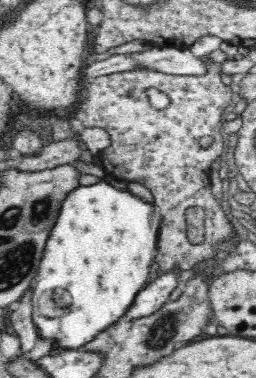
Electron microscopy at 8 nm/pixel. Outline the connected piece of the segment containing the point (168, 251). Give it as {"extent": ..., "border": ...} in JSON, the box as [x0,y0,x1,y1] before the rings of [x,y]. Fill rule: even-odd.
{"extent":[70,55,238,273],"border":[[[209,55],[198,57],[198,60],[206,66],[205,72],[200,75],[172,75],[149,69],[145,65],[136,65],[132,70],[96,77],[87,85],[88,97],[80,101],[70,114],[70,117],[80,121],[84,128],[98,127],[104,129],[110,136],[108,147],[97,154],[100,164],[107,173],[111,173],[125,182],[143,181],[144,186],[150,190],[161,220],[155,258],[165,272],[170,272],[174,263],[179,262],[182,273],[190,273],[194,264],[214,257],[215,250],[212,248],[212,243],[238,236],[234,235],[230,220],[224,216],[222,204],[219,206],[210,194],[209,186],[209,165],[212,163],[212,159],[218,157],[224,149],[221,128],[222,113],[230,105],[235,87],[222,82],[220,78],[223,70],[222,63],[212,61]],[[148,89],[158,89],[160,93],[164,93],[170,101],[168,105],[164,109],[152,106],[146,92]],[[204,136],[212,137],[212,142],[208,147],[200,145],[200,139]],[[188,207],[204,207],[205,209],[204,240],[195,245],[186,236],[186,209]]]}

